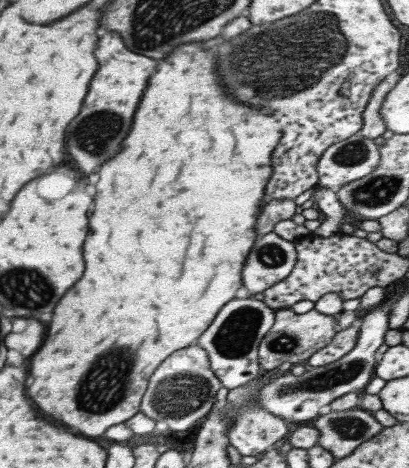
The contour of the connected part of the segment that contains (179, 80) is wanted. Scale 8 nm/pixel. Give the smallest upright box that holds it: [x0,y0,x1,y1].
[25,44,279,436]

